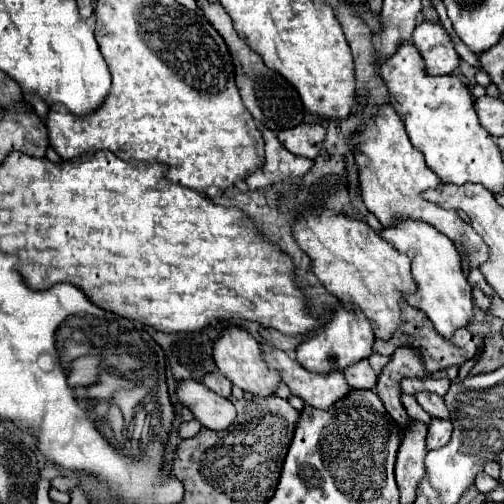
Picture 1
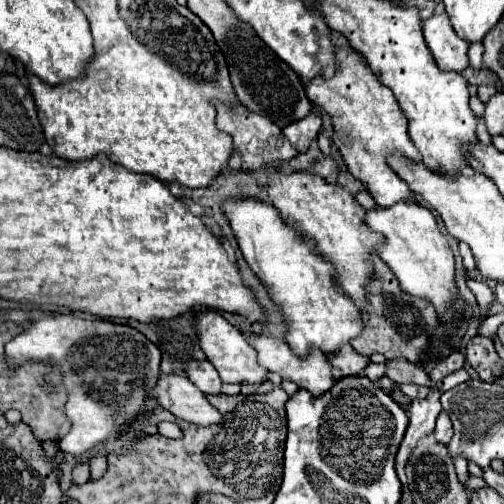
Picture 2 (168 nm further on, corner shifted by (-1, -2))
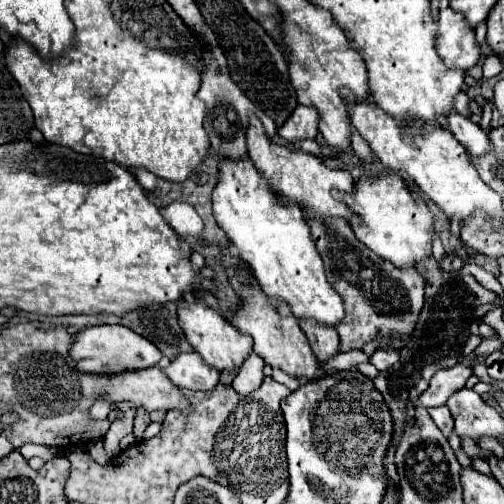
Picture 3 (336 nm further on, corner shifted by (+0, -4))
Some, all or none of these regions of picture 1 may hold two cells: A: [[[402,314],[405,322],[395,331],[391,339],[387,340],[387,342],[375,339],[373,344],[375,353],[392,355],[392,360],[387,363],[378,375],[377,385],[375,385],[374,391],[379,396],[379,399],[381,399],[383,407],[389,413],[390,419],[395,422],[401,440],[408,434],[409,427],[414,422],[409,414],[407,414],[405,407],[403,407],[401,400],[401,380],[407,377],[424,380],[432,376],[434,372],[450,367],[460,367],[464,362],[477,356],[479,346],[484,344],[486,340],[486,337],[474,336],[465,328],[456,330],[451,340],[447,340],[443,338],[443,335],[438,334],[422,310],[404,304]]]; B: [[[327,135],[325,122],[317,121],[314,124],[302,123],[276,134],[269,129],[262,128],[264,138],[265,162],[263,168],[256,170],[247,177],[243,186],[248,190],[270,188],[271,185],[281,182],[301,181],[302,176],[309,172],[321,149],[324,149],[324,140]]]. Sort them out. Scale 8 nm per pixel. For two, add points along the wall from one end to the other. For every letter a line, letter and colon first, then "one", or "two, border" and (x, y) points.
A: two, border (392, 355), (401, 345), (408, 344), (413, 346), (419, 352), (425, 370), (430, 375)
B: two, border (277, 134), (276, 138), (292, 153), (313, 161)

